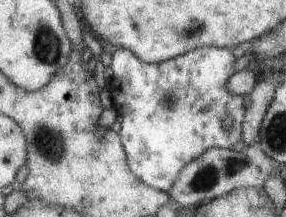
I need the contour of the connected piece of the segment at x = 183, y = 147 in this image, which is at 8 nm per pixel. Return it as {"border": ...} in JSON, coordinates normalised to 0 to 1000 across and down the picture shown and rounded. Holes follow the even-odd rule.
{"border":[[[717,212],[566,290],[497,286],[430,221],[392,253],[399,346],[378,406],[427,571],[430,696],[451,779],[510,853],[594,880],[636,770],[692,733],[720,687],[818,691],[846,650],[846,419],[797,415],[797,373],[825,336],[829,272],[811,240]],[[790,539],[811,539],[811,576],[783,576]]]}

